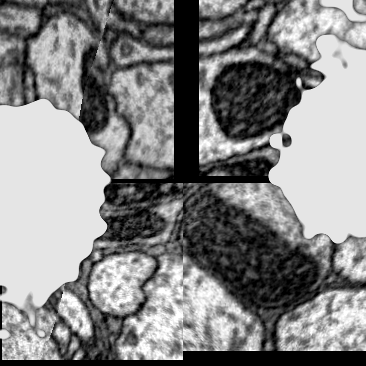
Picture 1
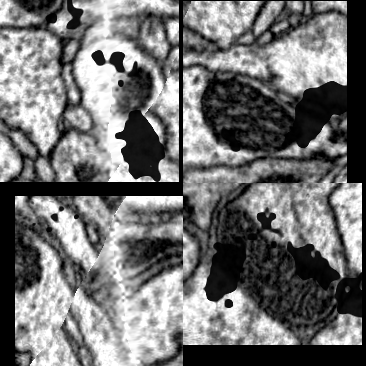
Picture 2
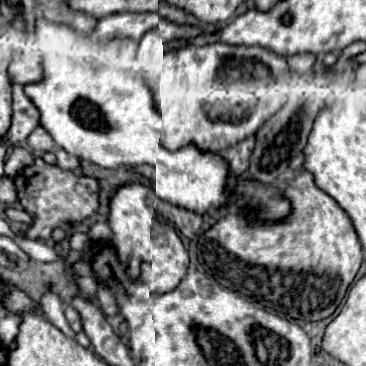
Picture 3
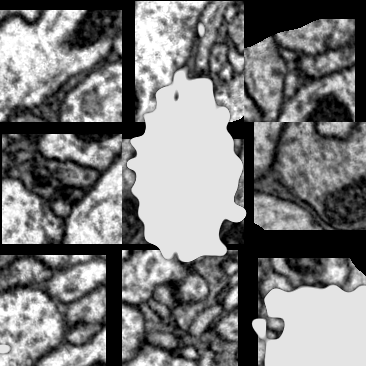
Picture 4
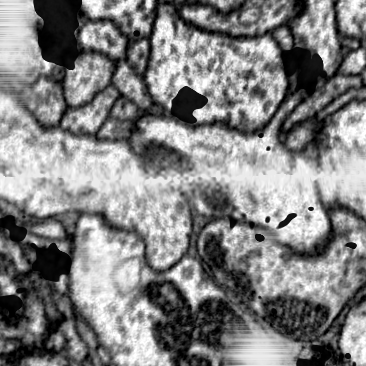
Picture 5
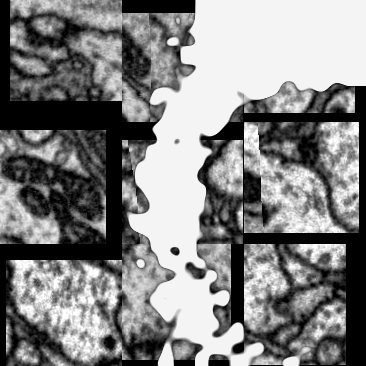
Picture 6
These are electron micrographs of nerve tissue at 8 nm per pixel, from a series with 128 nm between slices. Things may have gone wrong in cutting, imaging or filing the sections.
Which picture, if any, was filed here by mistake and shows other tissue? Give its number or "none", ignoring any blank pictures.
none

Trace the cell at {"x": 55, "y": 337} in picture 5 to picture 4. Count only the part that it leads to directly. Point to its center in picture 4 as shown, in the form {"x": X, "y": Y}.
{"x": 239, "y": 63}

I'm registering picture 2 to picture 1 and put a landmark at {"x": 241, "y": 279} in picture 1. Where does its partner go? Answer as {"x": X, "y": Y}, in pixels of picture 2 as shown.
{"x": 267, "y": 287}

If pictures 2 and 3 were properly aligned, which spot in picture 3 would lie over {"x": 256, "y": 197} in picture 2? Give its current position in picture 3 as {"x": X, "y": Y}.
{"x": 225, "y": 215}

